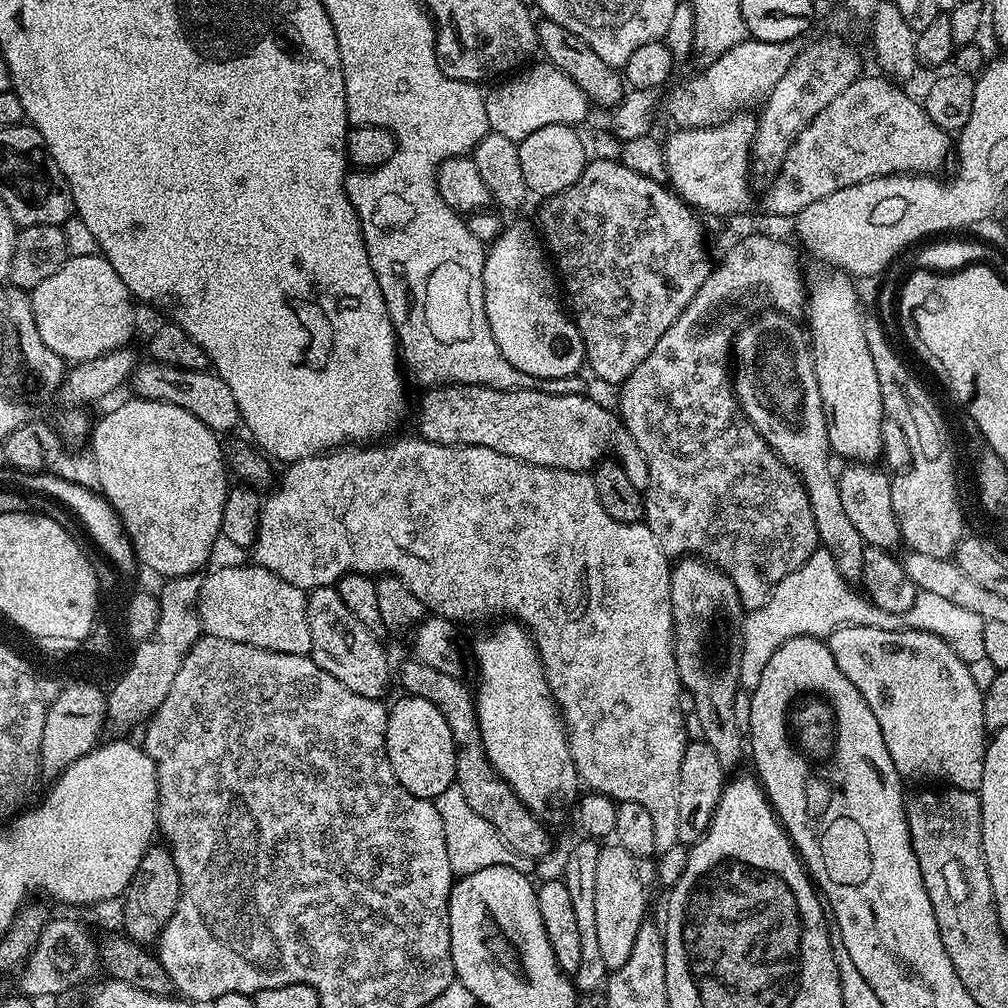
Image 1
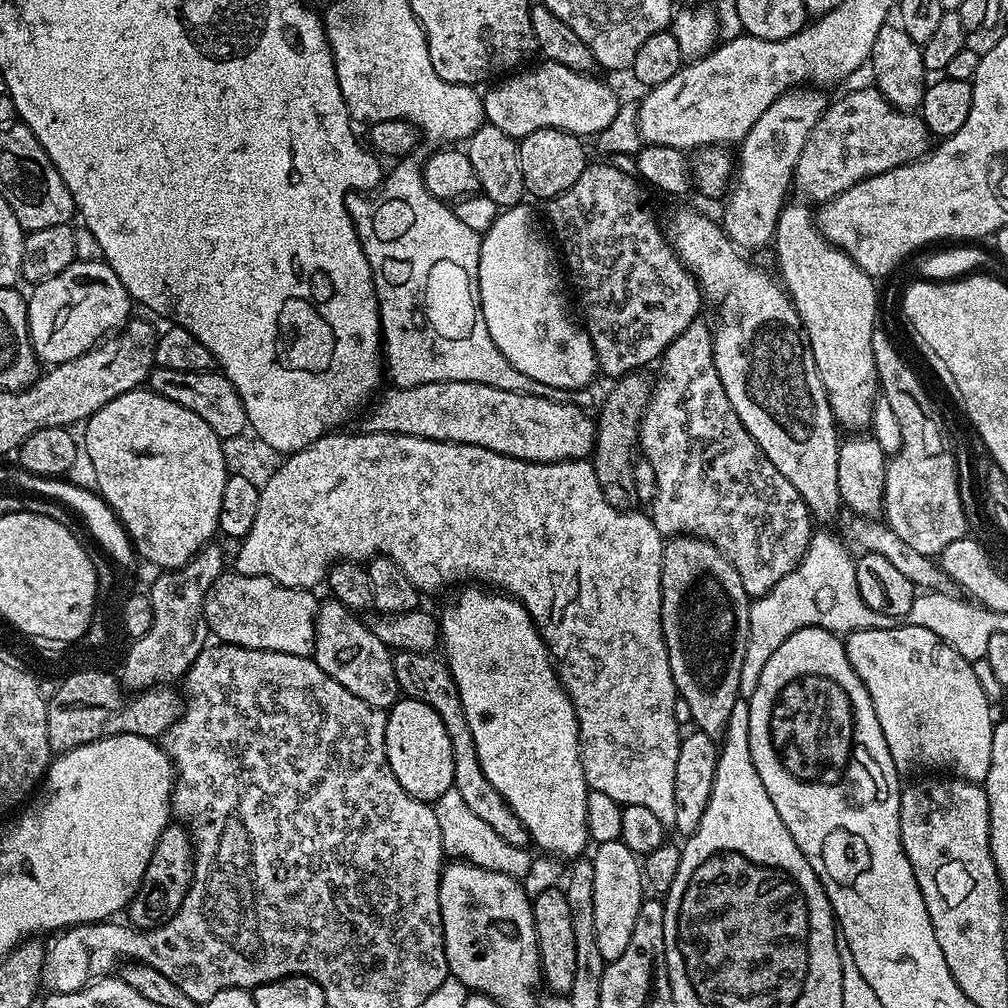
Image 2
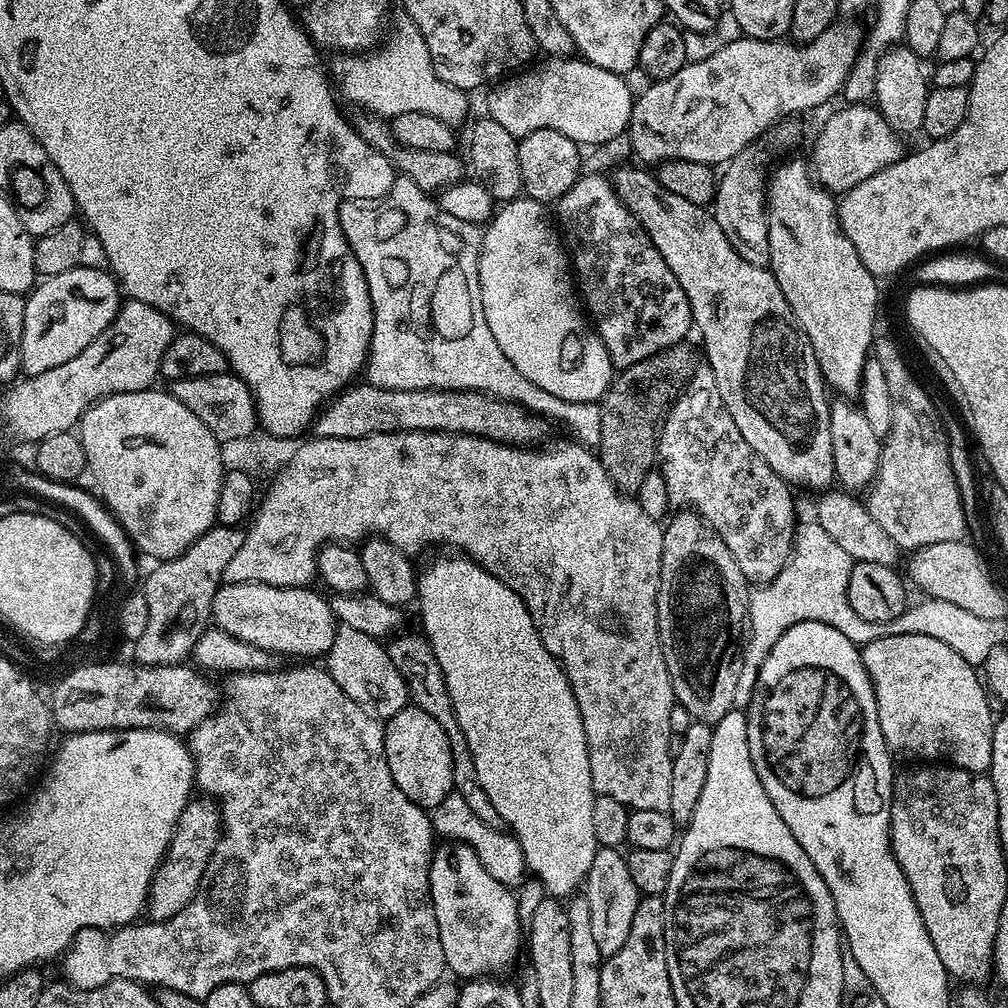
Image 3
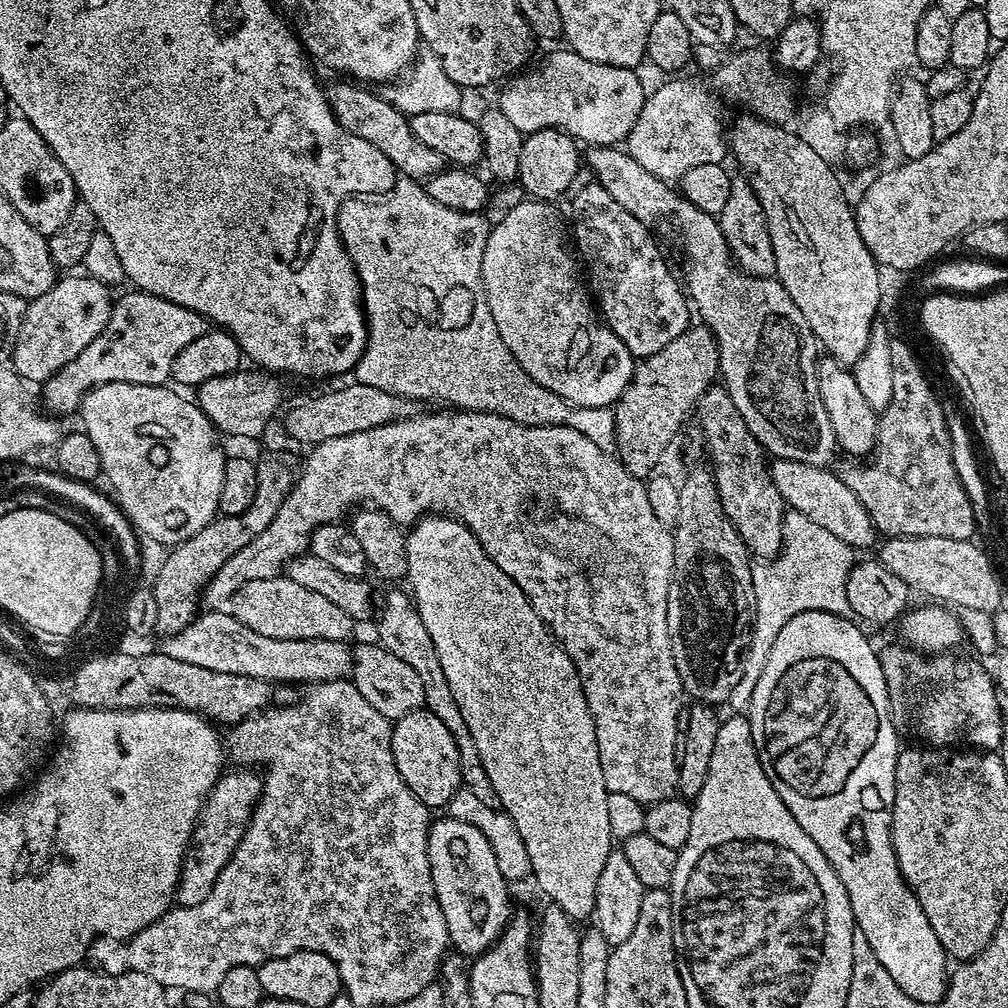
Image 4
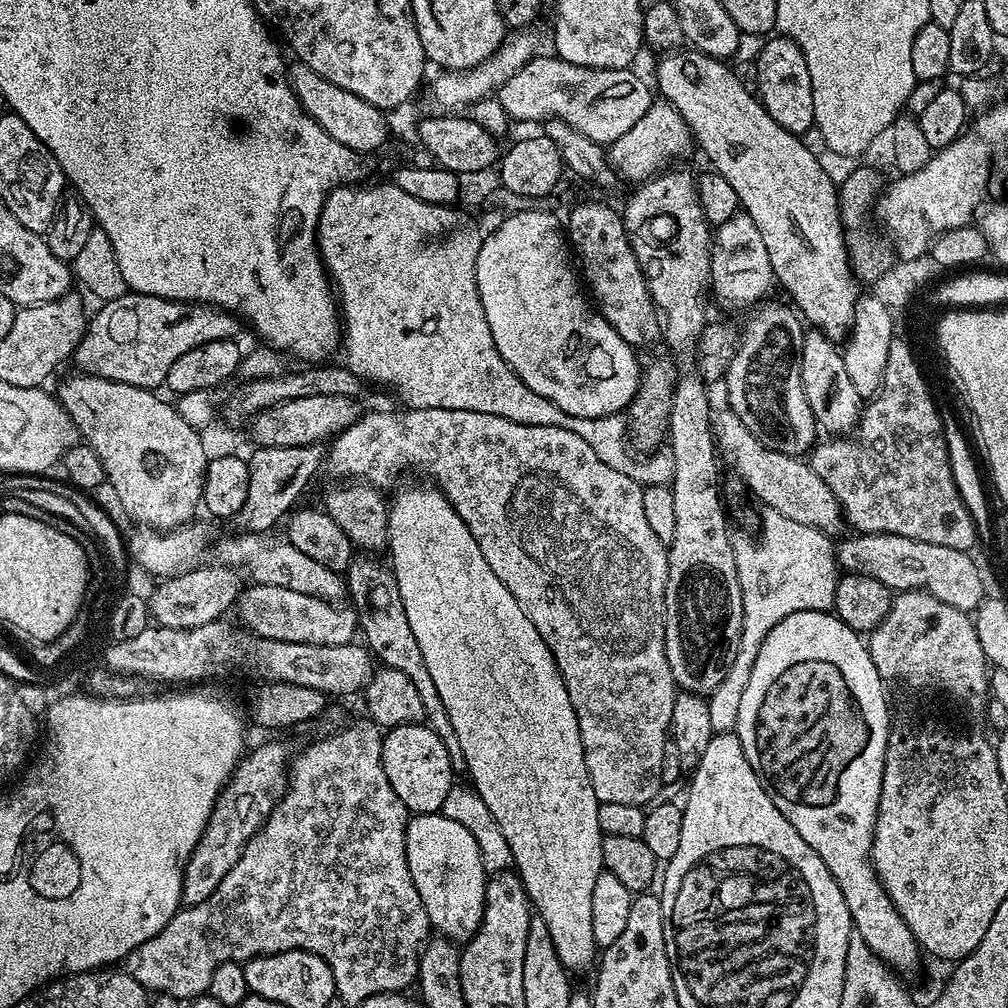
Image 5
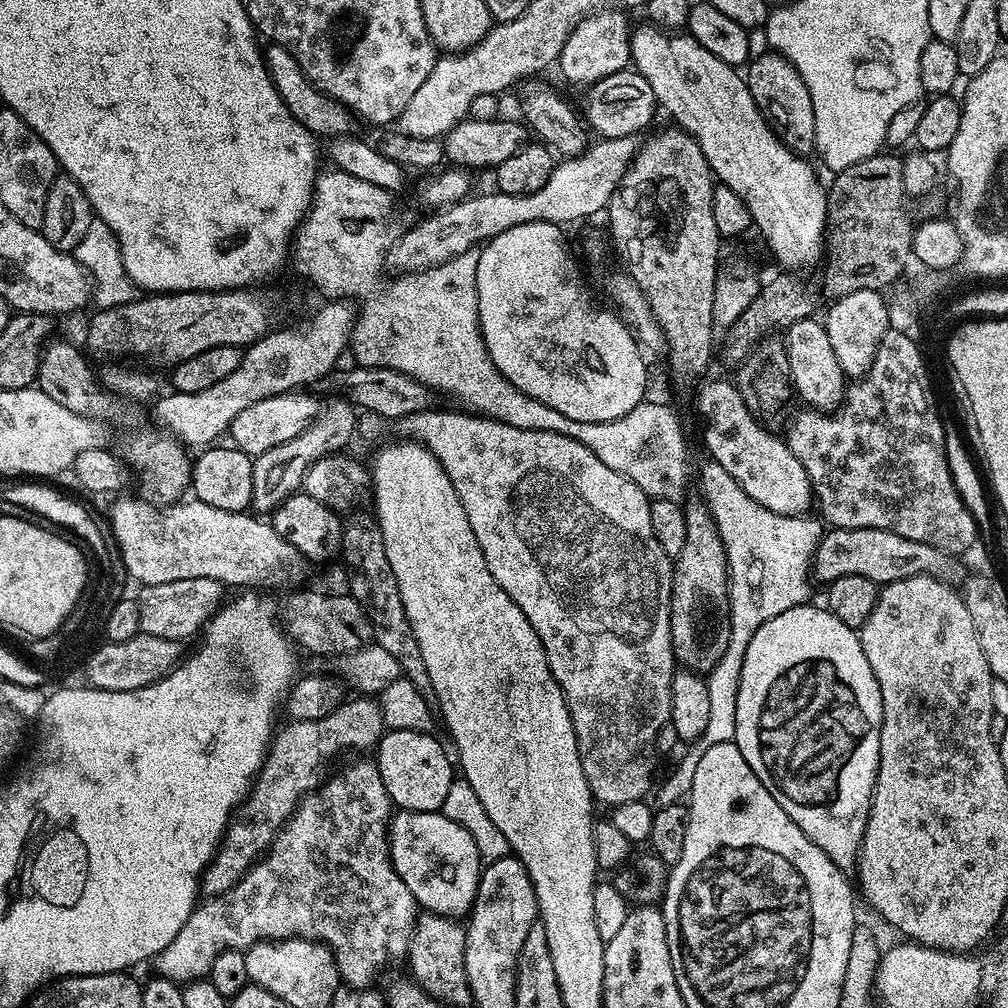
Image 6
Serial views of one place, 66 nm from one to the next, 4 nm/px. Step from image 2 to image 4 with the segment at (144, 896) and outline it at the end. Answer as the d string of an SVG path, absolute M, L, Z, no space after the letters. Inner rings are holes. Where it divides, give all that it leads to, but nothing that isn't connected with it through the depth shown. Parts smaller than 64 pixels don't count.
M252 770L236 771L240 772L230 772L226 776L224 774L217 779L216 784L209 790L208 796L204 799L204 804L201 805L200 812L196 815L196 825L192 829L190 839L191 847L194 850L196 847L196 856L189 855L187 859L185 859L179 870L179 879L176 882L176 889L174 891L175 903L181 908L185 908L186 906L198 906L198 902L202 902L202 898L206 898L206 894L212 889L212 884L216 881L218 874L222 872L226 862L232 857L237 842L240 841L245 826L248 824L248 819L252 814L253 807L260 798L260 790L262 787L261 777Z

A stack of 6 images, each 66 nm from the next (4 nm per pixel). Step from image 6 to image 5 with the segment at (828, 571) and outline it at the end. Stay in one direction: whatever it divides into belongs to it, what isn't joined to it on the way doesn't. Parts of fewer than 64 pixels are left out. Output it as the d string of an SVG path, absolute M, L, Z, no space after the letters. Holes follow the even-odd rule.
M861 532L851 535L845 535L845 540L836 544L836 562L845 573L861 572L878 578L878 582L897 593L928 592L948 606L974 613L972 604L976 604L977 596L980 596L982 569L971 560L973 557L969 553L950 550L950 546L934 546L934 542L902 538L898 534Z

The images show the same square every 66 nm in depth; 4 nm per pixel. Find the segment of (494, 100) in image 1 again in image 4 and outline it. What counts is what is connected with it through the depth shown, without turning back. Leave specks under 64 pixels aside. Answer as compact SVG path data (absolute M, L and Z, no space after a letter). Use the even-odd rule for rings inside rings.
M569 48L554 50L532 70L511 77L496 106L523 135L556 128L579 143L611 147L625 141L637 121L646 91L633 69L590 62Z

